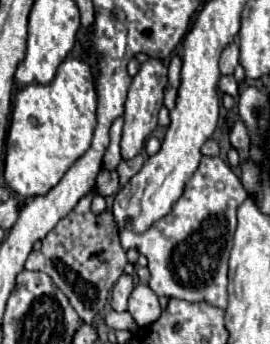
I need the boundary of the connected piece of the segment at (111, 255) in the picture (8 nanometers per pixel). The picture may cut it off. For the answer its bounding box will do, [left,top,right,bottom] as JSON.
[25,188,127,324]

